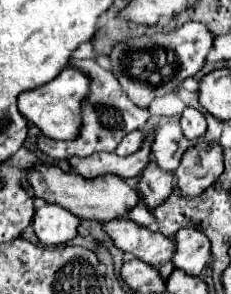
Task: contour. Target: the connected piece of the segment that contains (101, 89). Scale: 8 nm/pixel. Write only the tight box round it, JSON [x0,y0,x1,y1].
[37,60,149,160]

